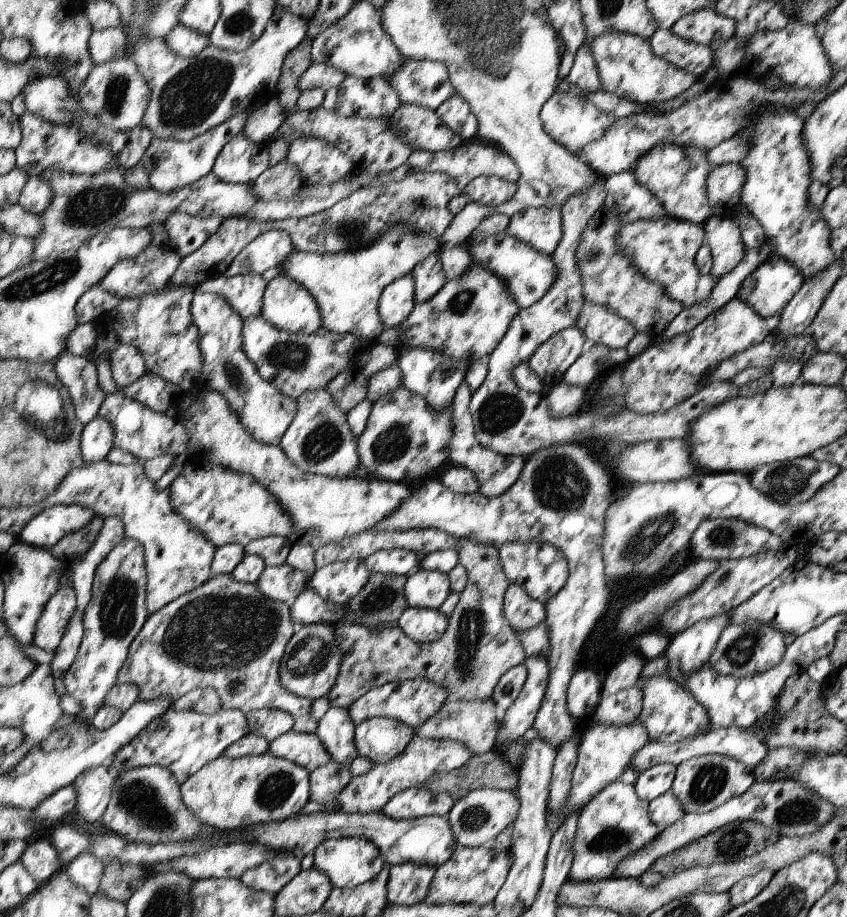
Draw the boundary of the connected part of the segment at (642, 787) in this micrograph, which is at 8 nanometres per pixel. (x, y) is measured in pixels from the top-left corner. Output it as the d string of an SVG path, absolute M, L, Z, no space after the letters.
M659 764L645 770L634 784L636 794L650 802L671 788L677 767L671 764Z

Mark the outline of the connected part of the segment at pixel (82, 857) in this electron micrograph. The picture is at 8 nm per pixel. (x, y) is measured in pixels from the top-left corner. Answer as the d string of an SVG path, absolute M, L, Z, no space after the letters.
M83 852L79 854L72 862L65 865L64 870L67 875L80 885L87 889L89 894L94 894L103 877L105 864L97 859L91 852Z

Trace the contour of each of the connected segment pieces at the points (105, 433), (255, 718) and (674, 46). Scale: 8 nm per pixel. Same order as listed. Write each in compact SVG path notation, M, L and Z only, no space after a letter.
M98 414L85 428L81 440L84 462L105 459L115 444L115 429L111 421Z
M260 709L250 711L246 715L250 733L264 737L268 742L292 731L295 723L294 717L290 713L280 709Z
M656 29L649 41L656 56L690 74L695 74L697 78L702 78L713 66L712 48L684 40L672 34L671 30Z

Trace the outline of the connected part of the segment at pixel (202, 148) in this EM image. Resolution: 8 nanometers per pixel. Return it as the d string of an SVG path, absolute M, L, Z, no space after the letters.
M248 113L235 114L230 120L188 142L154 137L151 140L151 146L147 148L147 152L140 160L140 164L148 172L149 186L167 193L179 190L186 184L194 184L202 176L213 172L215 160L222 153L227 142L242 132L247 118Z

